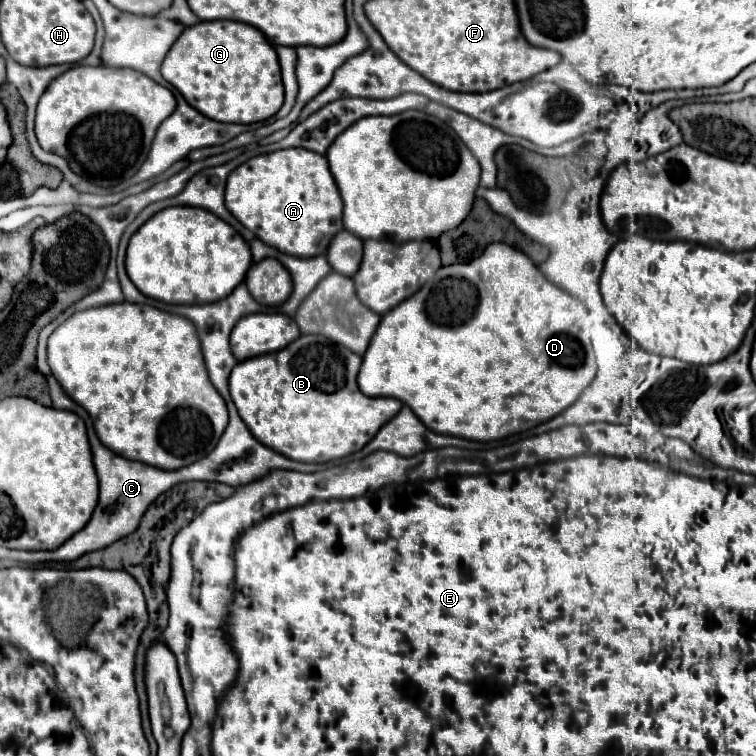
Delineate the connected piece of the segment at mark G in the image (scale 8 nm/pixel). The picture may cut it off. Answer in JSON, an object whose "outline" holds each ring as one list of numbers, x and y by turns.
{"outline":[[214,20,188,26,182,36,174,42,168,56,162,62,162,76,170,82,192,108,198,108,204,116,218,122,232,124,252,124,274,116,284,102,284,86,280,78,280,66,274,46,258,32,258,28,234,22,234,20]]}

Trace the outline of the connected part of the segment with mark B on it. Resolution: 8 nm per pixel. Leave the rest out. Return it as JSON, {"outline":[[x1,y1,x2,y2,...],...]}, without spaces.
{"outline":[[302,334,294,344,282,348,282,352,270,352,266,356,254,356,242,360,232,368,230,394,238,408,240,418,250,432,268,448,298,462,328,462,358,452,378,428,386,424,400,408,402,402,394,398,370,398,358,390,356,374,360,368,358,354,344,346,330,342,326,336]]}

